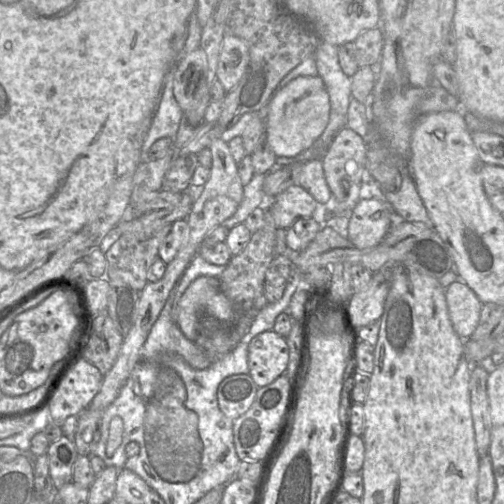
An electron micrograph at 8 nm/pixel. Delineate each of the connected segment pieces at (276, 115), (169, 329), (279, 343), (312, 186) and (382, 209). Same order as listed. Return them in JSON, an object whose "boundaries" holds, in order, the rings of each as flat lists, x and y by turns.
{"boundaries":[[[298,76,279,87,265,109,265,139,277,156,295,157,323,134,330,116,330,98,320,76]],[[174,290,166,301,158,319,141,348,140,361,149,361,160,355,181,356,191,367,204,369,210,361,195,344,187,339,172,317,172,305,175,303]],[[267,330,251,339,248,346,249,375,259,386,266,386,282,375,289,363,286,338]],[[321,159,290,165,294,184,307,190,318,203,334,203,335,198,327,184]],[[382,197,360,199,350,213,346,236,359,249,372,248,384,240,394,222,393,210]]]}

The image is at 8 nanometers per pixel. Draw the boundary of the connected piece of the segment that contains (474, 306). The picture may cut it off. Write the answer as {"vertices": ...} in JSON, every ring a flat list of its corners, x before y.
{"vertices":[[456,280,445,289,449,317,455,332,463,340,471,337,478,326,483,303,462,280]]}

